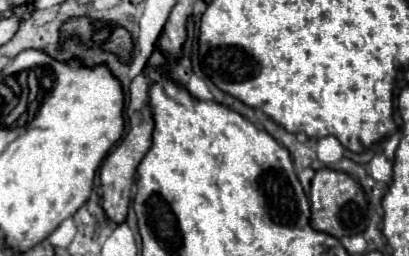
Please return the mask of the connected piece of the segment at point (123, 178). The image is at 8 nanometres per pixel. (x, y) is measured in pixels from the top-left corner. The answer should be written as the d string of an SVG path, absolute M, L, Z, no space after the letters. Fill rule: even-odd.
M140 74L132 80L132 84L130 84L130 104L128 104L128 134L116 146L116 150L112 150L108 154L108 158L104 160L104 164L100 168L102 208L112 222L124 222L126 220L126 212L128 212L128 204L130 204L130 186L134 182L136 168L138 168L138 164L142 162L144 154L150 150L150 144L152 144L154 120L152 120L150 106L148 106L148 86L150 86L150 78L146 74Z

